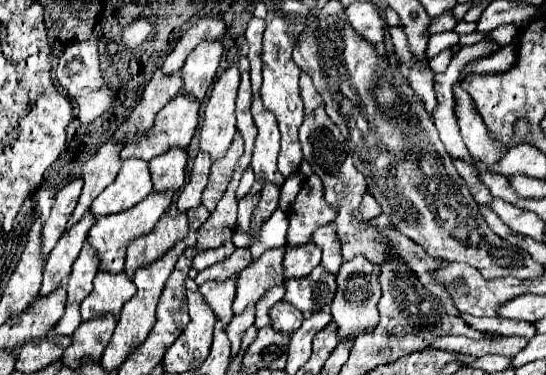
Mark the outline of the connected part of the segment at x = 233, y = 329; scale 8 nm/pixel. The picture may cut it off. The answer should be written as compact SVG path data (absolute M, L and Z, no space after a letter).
M256 304L248 306L242 314L232 316L232 322L230 322L228 328L226 328L226 334L228 334L230 342L232 342L232 356L238 354L238 350L240 350L240 340L242 340L246 328L254 322L254 316L256 316L256 308L254 308L254 306L256 306Z

